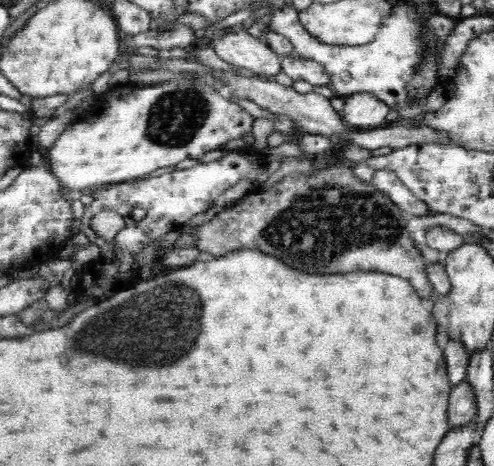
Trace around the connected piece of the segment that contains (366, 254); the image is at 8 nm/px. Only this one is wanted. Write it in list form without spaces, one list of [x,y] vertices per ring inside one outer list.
[[[342,164],[316,172],[316,174],[290,174],[282,182],[272,188],[260,188],[254,194],[244,196],[238,204],[228,210],[222,210],[198,228],[182,226],[180,234],[190,234],[196,240],[198,250],[210,252],[216,258],[236,252],[236,250],[262,250],[270,256],[282,258],[288,266],[298,270],[306,270],[312,274],[342,274],[354,270],[368,270],[376,274],[390,274],[404,278],[424,300],[434,300],[432,284],[426,274],[426,260],[422,252],[414,246],[414,238],[406,230],[406,218],[400,214],[400,208],[392,204],[392,200],[378,190],[372,182],[362,182],[354,176],[352,168],[344,168]]]

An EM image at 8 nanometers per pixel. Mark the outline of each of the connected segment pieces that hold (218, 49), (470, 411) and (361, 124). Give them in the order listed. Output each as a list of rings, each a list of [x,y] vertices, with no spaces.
[[[248,30],[240,34],[226,34],[218,40],[210,42],[210,48],[226,62],[248,68],[256,74],[278,76],[282,72],[282,58],[262,40],[248,34]]]
[[[464,380],[450,392],[450,408],[448,408],[448,424],[450,430],[462,430],[476,420],[476,398],[470,384]]]
[[[354,94],[344,98],[342,118],[354,132],[370,132],[382,126],[388,126],[386,114],[392,110],[386,102],[382,102],[376,94]]]

